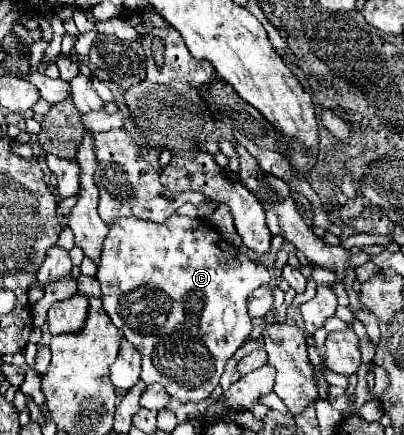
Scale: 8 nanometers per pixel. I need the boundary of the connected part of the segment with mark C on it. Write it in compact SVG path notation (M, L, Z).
M177 214L161 224L135 216L115 218L103 240L101 264L95 276L101 282L103 308L113 324L125 334L125 340L129 340L143 356L141 380L147 384L159 382L181 402L203 400L215 390L227 360L251 332L251 318L247 314L251 292L271 280L271 274L263 264L231 246L213 226L199 218Z

